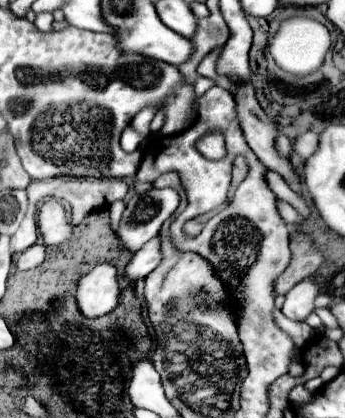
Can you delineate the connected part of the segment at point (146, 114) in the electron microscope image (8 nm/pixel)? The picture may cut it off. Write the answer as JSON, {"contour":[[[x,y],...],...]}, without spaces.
{"contour":[[[147,105],[145,109],[141,109],[139,113],[137,113],[137,117],[131,121],[131,125],[141,133],[141,135],[149,135],[151,133],[151,129],[149,129],[149,125],[151,125],[151,119],[153,119],[153,115],[157,113],[157,109],[153,107],[153,105]]]}

